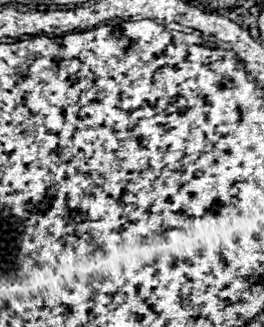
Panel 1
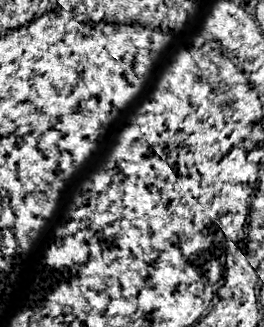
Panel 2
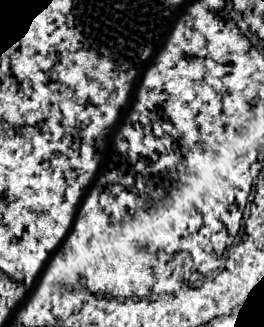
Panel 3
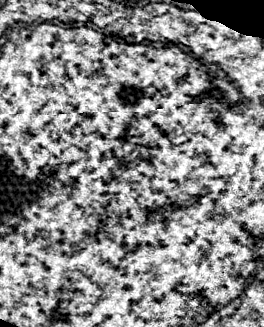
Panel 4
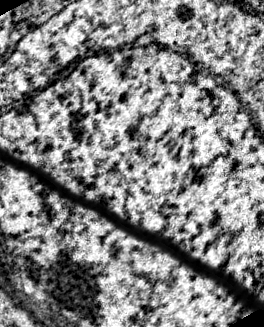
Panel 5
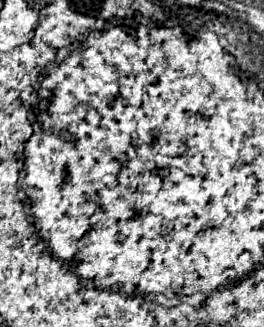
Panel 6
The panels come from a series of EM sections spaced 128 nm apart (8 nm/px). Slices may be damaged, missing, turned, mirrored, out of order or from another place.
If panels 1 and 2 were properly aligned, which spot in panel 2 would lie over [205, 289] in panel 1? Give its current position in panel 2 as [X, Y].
[17, 86]

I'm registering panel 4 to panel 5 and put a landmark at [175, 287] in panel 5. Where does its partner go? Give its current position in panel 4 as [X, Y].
[58, 278]

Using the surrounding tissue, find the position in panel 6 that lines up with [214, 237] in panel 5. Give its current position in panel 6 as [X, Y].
[211, 237]

